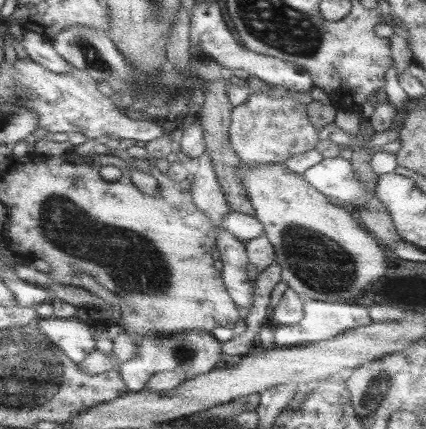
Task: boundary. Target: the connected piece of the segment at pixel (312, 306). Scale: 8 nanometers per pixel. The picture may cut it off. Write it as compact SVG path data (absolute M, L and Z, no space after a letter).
M302 297L303 316L301 316L301 320L291 325L273 326L273 344L275 347L298 347L299 345L311 344L311 342L327 340L347 329L352 329L353 324L369 324L370 318L367 310L368 308L365 306L349 306L349 304L333 301L317 302L317 300Z

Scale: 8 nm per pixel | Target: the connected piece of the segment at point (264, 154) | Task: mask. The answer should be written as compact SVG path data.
M268 86L266 92L250 92L245 102L232 107L228 143L242 166L283 163L293 154L315 148L318 130L311 125L305 105L295 101L286 88Z

